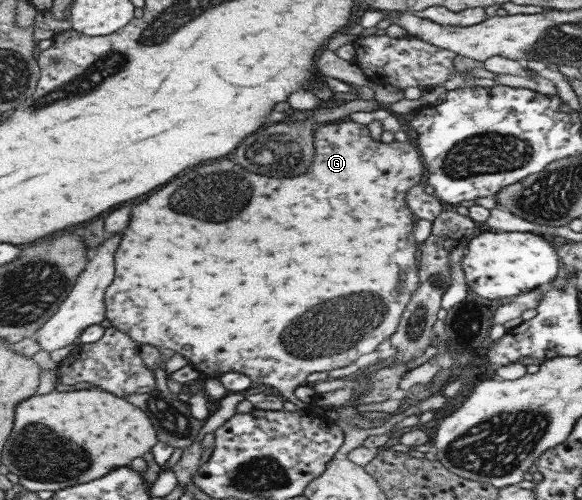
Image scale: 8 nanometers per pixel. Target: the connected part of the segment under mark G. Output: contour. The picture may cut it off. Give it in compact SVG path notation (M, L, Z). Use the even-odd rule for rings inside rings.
M352 120L328 122L314 129L312 133L314 160L308 174L302 174L290 180L260 178L258 174L250 174L242 170L240 166L230 164L228 160L218 160L212 164L194 166L194 170L184 170L182 176L176 176L164 188L148 196L142 204L134 206L130 212L128 226L124 228L118 248L114 252L114 280L106 287L103 294L104 316L106 320L109 320L111 328L128 335L128 338L139 346L150 344L150 346L166 348L172 352L176 352L178 348L178 354L190 362L190 366L196 370L197 374L202 374L206 378L216 378L224 372L240 372L247 376L253 385L267 384L274 387L292 402L294 388L304 384L306 376L314 372L342 368L349 362L354 362L358 356L374 352L382 340L388 339L396 331L402 311L411 294L418 287L417 243L412 238L414 216L404 204L406 202L404 198L412 185L423 182L424 168L421 156L412 142L399 138L384 144L380 140L372 140L368 133L366 126Z

